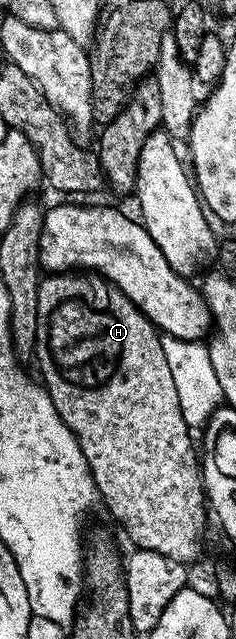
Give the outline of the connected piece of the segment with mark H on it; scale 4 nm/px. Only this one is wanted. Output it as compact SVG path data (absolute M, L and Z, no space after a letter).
M50 273L39 282L38 304L36 305L36 337L34 338L33 358L38 359L40 382L52 397L52 405L56 405L56 413L72 429L84 457L88 461L88 469L96 481L96 489L100 496L101 506L110 510L110 515L122 526L122 531L134 542L133 546L140 551L160 553L160 557L168 557L177 563L193 565L202 551L202 522L208 519L207 497L202 486L202 468L200 455L196 450L196 439L192 436L192 428L184 421L184 413L180 409L180 393L176 393L176 381L172 381L172 369L168 369L168 357L162 348L164 339L157 327L131 299L124 297L116 285L112 285L100 275L93 273Z

